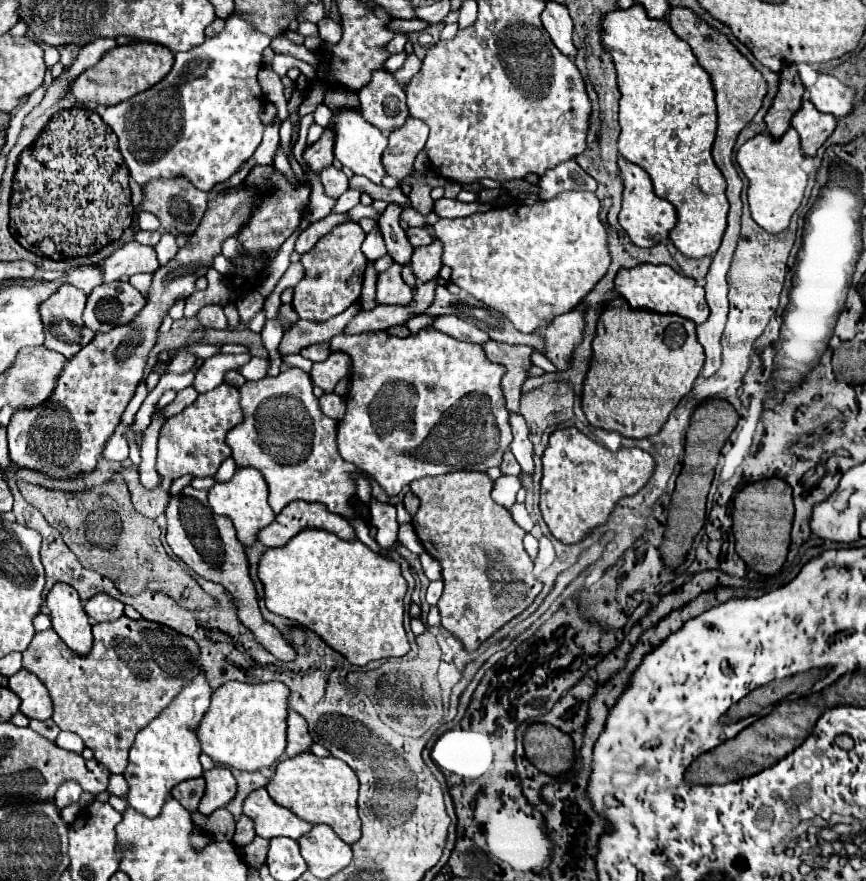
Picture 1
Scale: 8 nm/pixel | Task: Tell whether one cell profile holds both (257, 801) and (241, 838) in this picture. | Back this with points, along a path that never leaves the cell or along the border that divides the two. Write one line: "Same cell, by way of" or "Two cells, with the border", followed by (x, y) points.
Two cells, with the border (244, 814), (252, 818), (252, 820), (254, 820), (257, 835)

